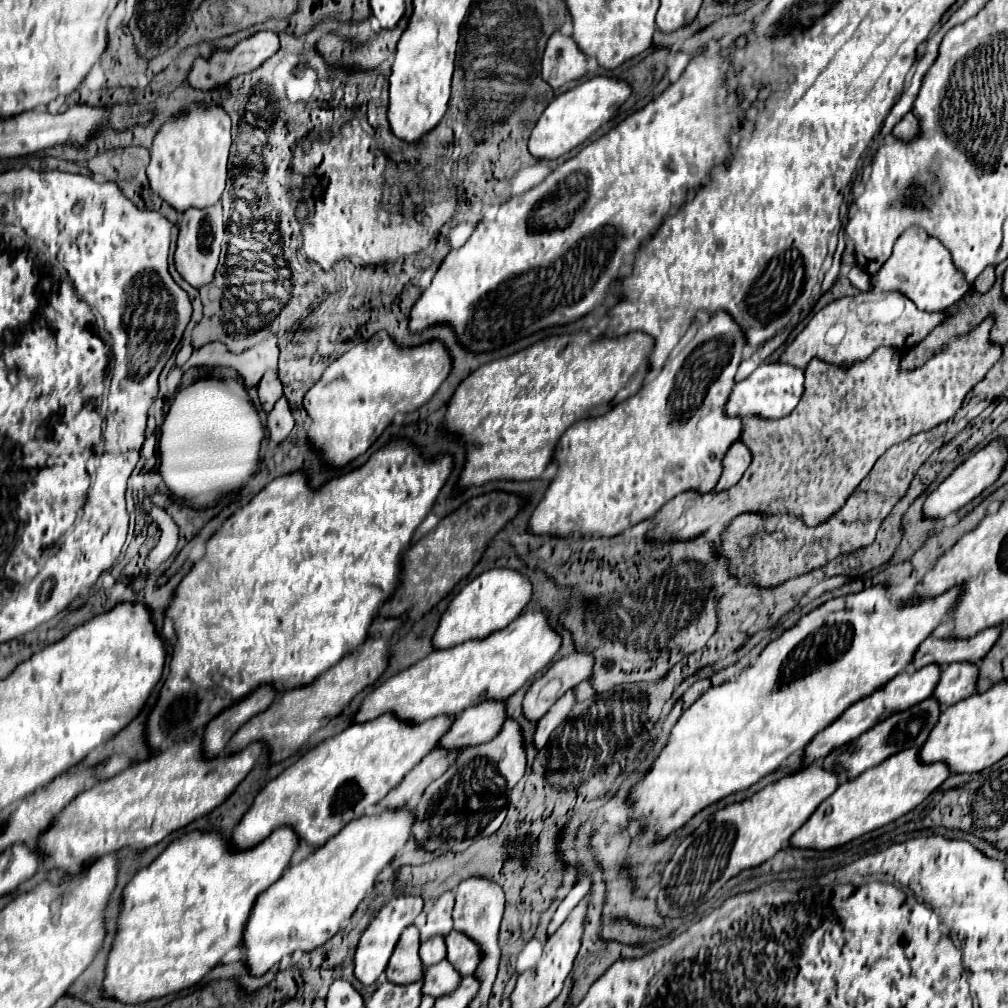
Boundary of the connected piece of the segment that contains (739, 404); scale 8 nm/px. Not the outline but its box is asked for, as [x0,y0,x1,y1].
[724,361,804,419]

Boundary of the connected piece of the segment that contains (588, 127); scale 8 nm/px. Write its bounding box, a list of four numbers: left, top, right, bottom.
[528,77,630,159]

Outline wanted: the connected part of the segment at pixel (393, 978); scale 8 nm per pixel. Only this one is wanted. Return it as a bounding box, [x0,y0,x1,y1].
[386,925,422,985]

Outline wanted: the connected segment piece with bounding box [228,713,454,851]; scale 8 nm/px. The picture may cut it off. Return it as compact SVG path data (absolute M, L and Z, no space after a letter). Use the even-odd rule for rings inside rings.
M384 713L380 719L350 725L336 737L308 751L260 789L250 809L230 833L230 847L234 851L256 847L280 827L290 827L300 843L322 847L344 825L372 813L376 803L384 799L428 751L436 749L436 743L452 721L450 717L436 717L420 725L410 725Z

